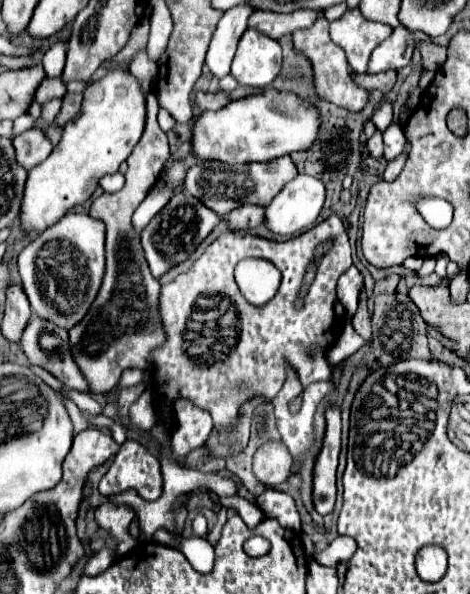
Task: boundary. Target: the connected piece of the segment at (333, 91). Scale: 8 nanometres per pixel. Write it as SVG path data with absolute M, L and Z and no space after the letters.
M325 17L317 19L315 21L317 25L313 29L307 29L307 31L295 31L293 33L293 49L295 51L301 51L309 63L311 63L311 69L313 69L313 87L315 87L315 93L329 101L329 103L335 103L339 107L345 107L349 111L361 111L367 101L369 101L369 91L367 89L361 89L353 77L351 77L351 67L347 63L347 57L343 53L341 47L337 47L331 39L329 39L329 21Z

